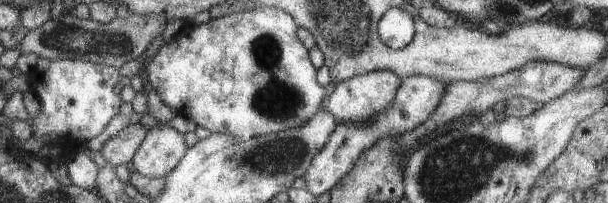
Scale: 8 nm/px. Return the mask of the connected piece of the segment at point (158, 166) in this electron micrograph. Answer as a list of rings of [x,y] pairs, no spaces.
[[[168,124],[154,125],[132,155],[132,169],[139,175],[158,178],[168,174],[187,153],[183,134]]]

